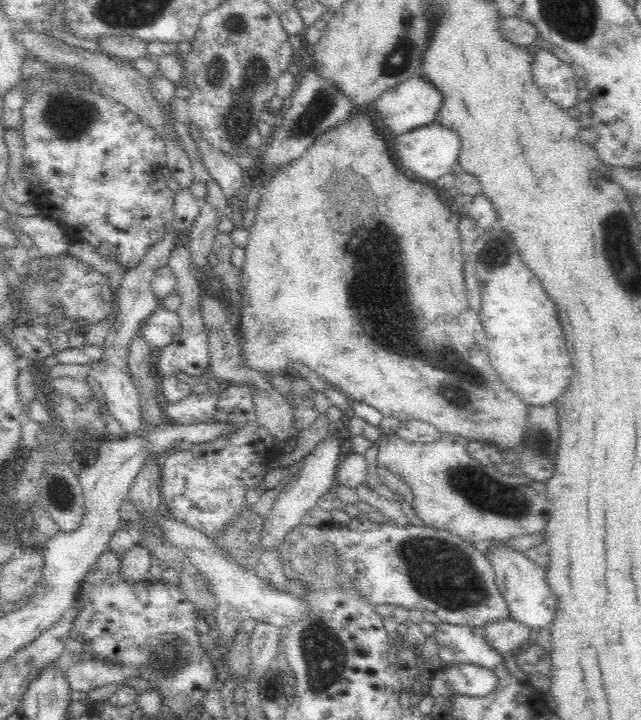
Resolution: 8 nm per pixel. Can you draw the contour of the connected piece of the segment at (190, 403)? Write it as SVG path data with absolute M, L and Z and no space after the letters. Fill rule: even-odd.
M208 390L205 394L196 394L182 398L178 402L165 402L165 421L176 424L198 424L211 420L217 409L220 392Z

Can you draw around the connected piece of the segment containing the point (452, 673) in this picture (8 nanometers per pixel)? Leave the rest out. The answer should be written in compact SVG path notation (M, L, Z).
M474 664L441 666L438 671L446 676L445 693L451 691L464 697L486 696L496 688L498 682L492 670Z

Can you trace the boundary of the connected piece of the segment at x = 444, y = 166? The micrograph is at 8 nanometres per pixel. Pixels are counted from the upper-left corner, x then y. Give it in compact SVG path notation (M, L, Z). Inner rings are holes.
M431 123L415 130L396 136L392 142L392 150L402 166L402 170L410 170L416 178L428 184L435 183L442 176L452 172L452 166L460 156L460 137L456 131L450 131L437 123Z

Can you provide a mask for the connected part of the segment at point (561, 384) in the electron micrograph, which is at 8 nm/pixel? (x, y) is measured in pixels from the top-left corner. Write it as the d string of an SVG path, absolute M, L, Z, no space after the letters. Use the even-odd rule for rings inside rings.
M497 226L480 234L474 244L476 272L482 282L480 322L484 324L488 336L488 356L498 376L502 376L508 388L518 394L522 402L544 406L566 392L570 378L574 376L574 368L568 356L556 308L542 290L536 276L520 262L510 240L509 234Z

